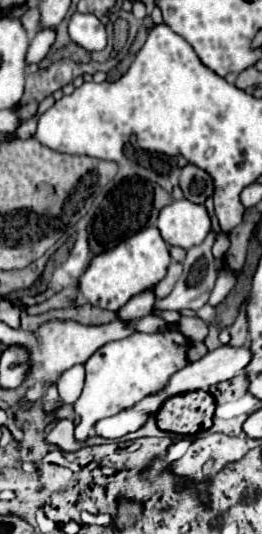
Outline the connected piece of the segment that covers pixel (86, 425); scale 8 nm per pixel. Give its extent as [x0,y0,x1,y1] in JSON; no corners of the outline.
[74,332,188,440]

